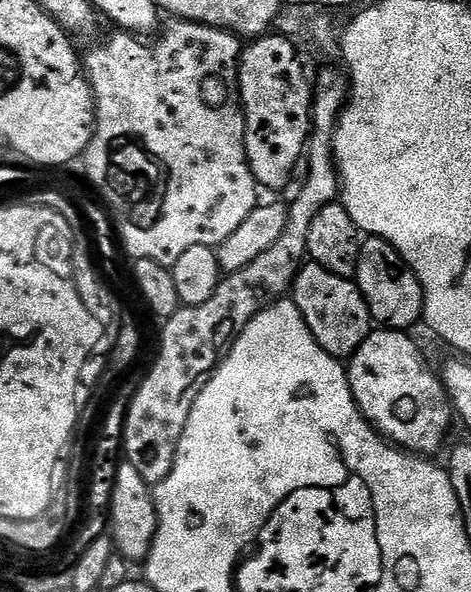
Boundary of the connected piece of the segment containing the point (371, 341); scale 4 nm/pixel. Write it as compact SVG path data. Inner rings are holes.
M382 327L377 331L372 331L368 334L364 339L364 343L360 343L360 347L356 352L354 352L354 356L349 358L348 376L350 379L350 390L354 396L354 402L358 405L358 410L360 410L360 412L362 412L362 416L378 430L381 436L385 437L391 445L399 449L404 449L419 455L434 455L430 453L436 452L437 449L441 447L442 440L446 437L446 409L448 413L448 398L446 395L446 389L441 383L439 374L437 372L429 373L429 371L426 370L425 363L422 362L422 357L424 357L423 350L419 349L418 344L410 338L409 332Z

